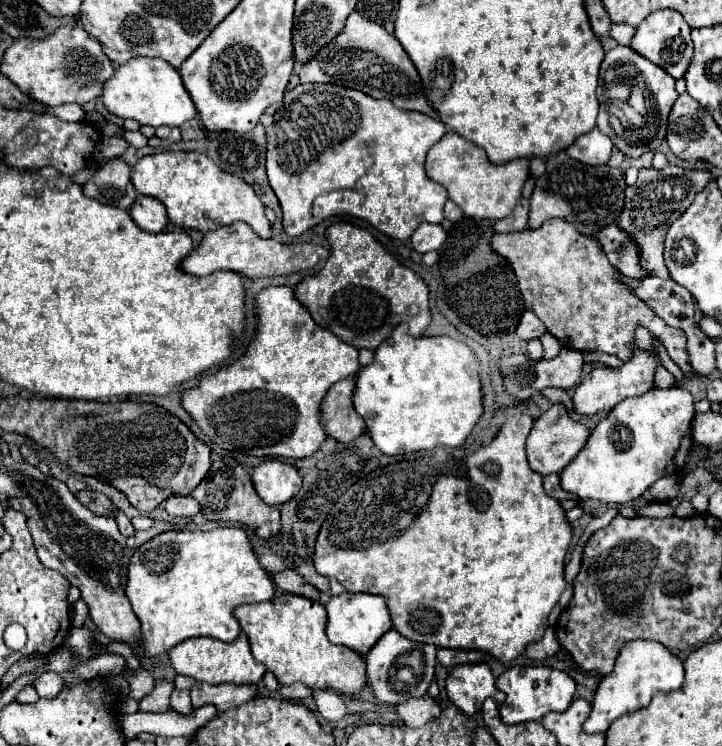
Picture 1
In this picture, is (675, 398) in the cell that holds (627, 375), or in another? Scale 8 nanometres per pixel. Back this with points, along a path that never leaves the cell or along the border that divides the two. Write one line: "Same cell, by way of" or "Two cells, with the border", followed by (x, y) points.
Two cells, with the border (609, 412), (620, 401), (638, 399), (639, 396), (643, 396), (643, 394), (656, 388)

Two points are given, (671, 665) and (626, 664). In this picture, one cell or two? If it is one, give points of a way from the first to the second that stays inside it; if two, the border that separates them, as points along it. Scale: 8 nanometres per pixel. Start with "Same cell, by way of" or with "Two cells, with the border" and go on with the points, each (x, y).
Same cell, by way of (650, 665), (631, 664)

